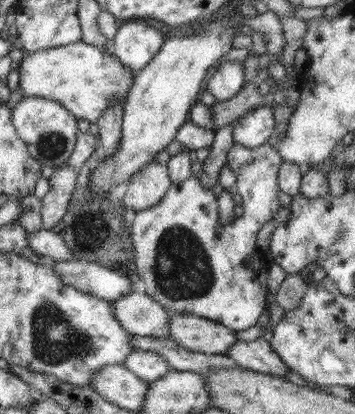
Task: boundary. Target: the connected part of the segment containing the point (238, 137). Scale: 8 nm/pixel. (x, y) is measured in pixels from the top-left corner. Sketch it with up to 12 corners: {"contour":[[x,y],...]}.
{"contour":[[262,105],[234,122],[234,141],[266,145],[275,128],[272,107]]}

